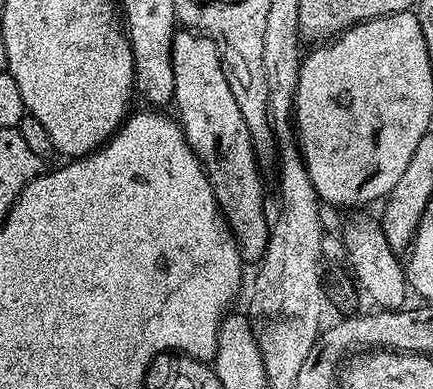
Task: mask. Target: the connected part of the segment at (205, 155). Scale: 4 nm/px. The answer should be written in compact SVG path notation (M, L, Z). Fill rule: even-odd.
M175 31L172 42L172 79L176 82L172 104L178 107L176 116L182 125L182 133L206 170L206 177L214 187L214 197L234 233L234 241L238 243L243 261L261 261L269 244L271 221L266 220L266 204L262 201L262 180L258 177L260 165L248 134L248 122L244 122L244 114L240 114L240 106L236 106L236 97L232 94L232 86L228 86L228 78L222 69L222 56L216 45L201 32Z

